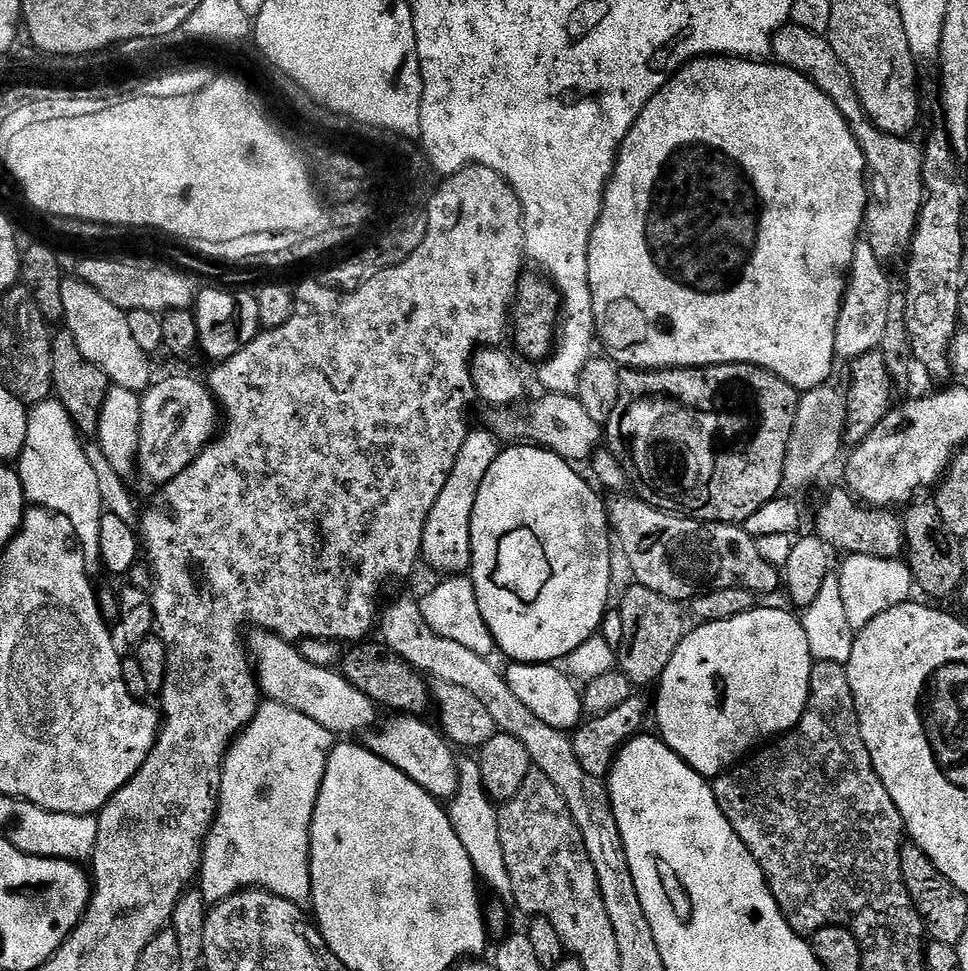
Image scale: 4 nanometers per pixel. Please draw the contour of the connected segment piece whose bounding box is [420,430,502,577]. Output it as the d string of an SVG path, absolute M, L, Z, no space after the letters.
M487 430L469 431L462 450L458 450L458 462L454 462L454 470L450 470L450 478L446 478L446 486L442 486L442 494L438 494L438 502L434 502L434 510L430 510L426 518L426 530L422 534L422 560L434 571L451 577L471 569L474 502L478 502L478 486L482 486L486 470L494 466L494 458L500 451L501 445Z

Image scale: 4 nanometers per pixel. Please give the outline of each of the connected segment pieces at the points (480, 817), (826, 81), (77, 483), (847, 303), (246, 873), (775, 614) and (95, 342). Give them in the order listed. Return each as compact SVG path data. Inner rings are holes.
M461 759L459 766L458 790L446 808L450 822L454 826L454 834L458 834L462 846L466 846L466 854L470 854L470 862L474 866L477 877L482 881L483 887L487 891L489 888L501 901L511 901L512 883L510 870L506 870L506 854L502 854L502 834L498 834L500 813L497 805L484 788L479 763L475 759Z
M789 22L772 35L772 56L775 63L784 64L814 82L814 86L818 86L818 90L838 106L864 155L868 186L868 205L864 211L867 227L884 227L888 235L884 240L886 247L900 248L903 244L905 247L916 231L916 218L924 201L924 154L921 145L911 144L911 139L902 136L888 136L874 126L858 98L846 66L842 66L842 58L834 54L824 36L802 30L802 26Z
M49 398L41 404L31 405L28 413L28 429L26 430L26 446L22 450L18 461L20 481L24 487L24 498L29 505L45 508L47 512L57 512L76 527L76 539L80 541L85 560L89 569L96 570L101 567L99 550L99 524L100 517L105 511L102 497L98 490L97 475L86 456L85 441L82 440L76 423L70 418L66 406L62 406L59 400Z
M865 242L857 243L852 260L852 270L848 273L844 289L844 301L838 314L838 326L834 334L834 346L841 361L851 362L862 354L875 352L882 342L886 330L886 314L894 285L888 281L876 252Z
M275 702L261 703L260 709L254 714L254 718L244 727L244 731L232 741L224 759L222 770L222 786L220 787L220 805L216 808L216 820L208 831L204 840L204 856L200 859L200 871L198 873L198 891L204 895L209 905L218 904L221 900L229 900L241 890L259 890L268 892L283 900L289 900L292 904L307 905L312 898L312 879L310 878L310 858L312 857L312 819L318 802L318 794L322 786L322 778L326 774L328 755L334 747L333 733L327 732L314 718L306 718L298 710L294 710L285 704Z
M757 606L751 608L746 614L738 614L738 618L726 618L722 622L710 622L709 624L700 622L695 625L697 628L693 632L692 629L685 631L678 650L674 650L674 658L670 658L666 670L660 676L658 687L655 689L657 692L656 704L654 700L654 716L656 712L656 724L660 727L659 739L667 744L671 752L677 752L699 776L715 778L729 771L737 762L743 761L757 746L763 745L773 738L779 738L785 732L792 731L802 718L802 714L807 710L808 696L810 695L810 674L814 661L801 617L795 611L792 612L787 612L784 608Z
M66 278L62 282L62 310L66 331L74 338L78 350L82 350L94 366L105 372L115 387L141 394L149 391L154 380L152 364L148 361L151 359L149 353L141 350L134 343L134 338L130 338L128 313L102 298L98 290L79 278Z

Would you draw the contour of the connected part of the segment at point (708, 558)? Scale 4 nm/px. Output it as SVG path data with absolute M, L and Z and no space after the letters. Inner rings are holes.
M616 494L607 501L606 507L608 509L608 527L611 535L614 537L615 543L618 545L618 552L624 555L624 560L628 563L628 568L632 571L632 576L639 587L646 590L654 590L654 594L662 594L668 600L675 600L677 602L691 602L697 596L705 596L707 592L717 592L718 590L730 590L731 588L741 588L742 590L750 590L757 597L763 598L767 592L772 592L777 587L778 589L782 584L781 569L770 566L768 562L763 561L758 555L758 546L756 545L753 533L743 532L743 527L735 524L711 524L705 520L698 520L688 514L677 514L672 510L665 510L663 507L651 508L648 504L643 504L638 497L632 496L633 494Z

